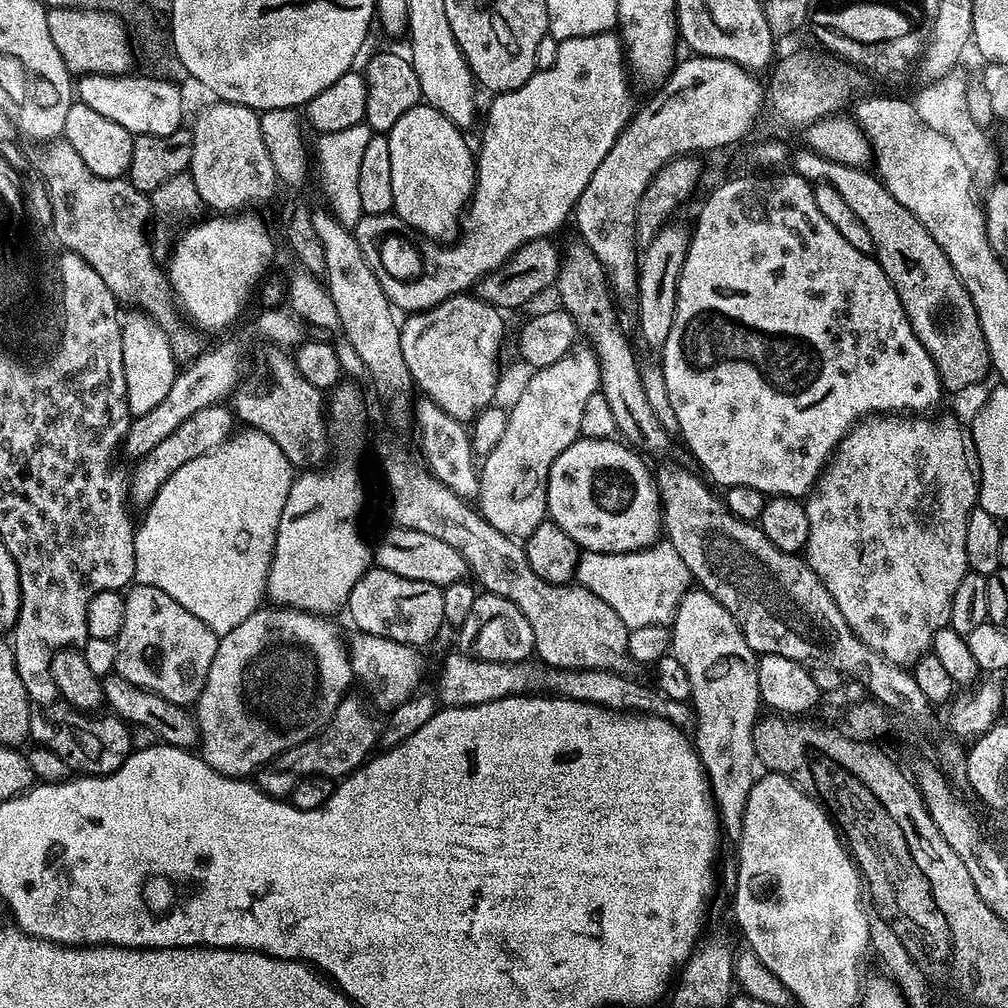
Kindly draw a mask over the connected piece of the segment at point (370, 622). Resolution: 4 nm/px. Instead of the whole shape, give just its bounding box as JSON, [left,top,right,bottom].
[346,567,445,646]

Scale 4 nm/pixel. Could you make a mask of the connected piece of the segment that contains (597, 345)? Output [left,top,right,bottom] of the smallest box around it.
[554,242,673,453]

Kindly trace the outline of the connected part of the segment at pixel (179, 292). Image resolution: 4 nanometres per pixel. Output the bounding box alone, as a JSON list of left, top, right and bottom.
[166,214,272,332]

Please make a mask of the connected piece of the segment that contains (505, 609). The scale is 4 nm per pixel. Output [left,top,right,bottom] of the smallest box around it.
[458,591,534,664]

